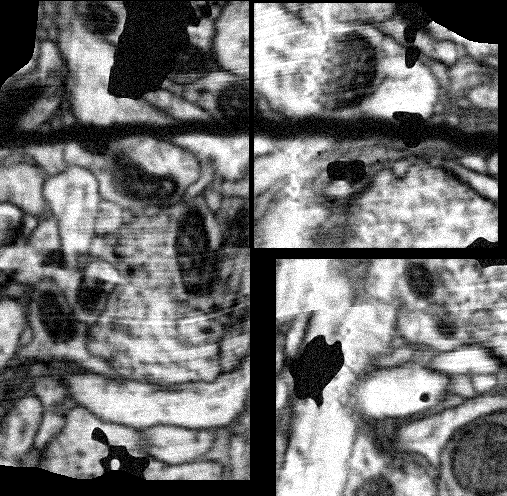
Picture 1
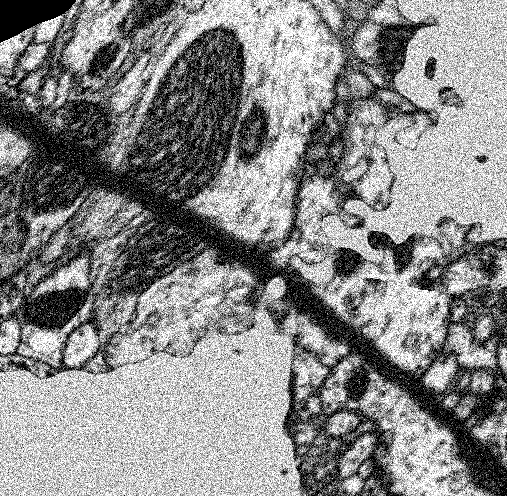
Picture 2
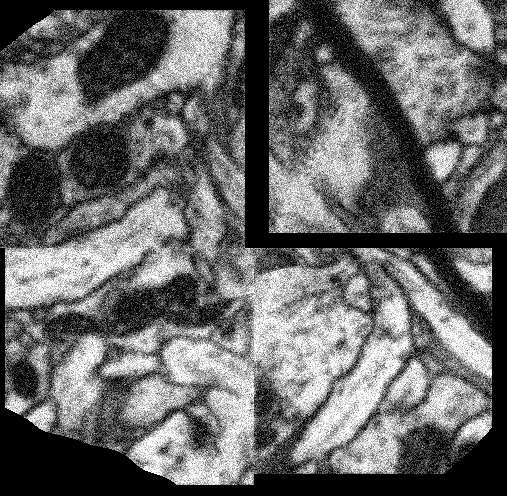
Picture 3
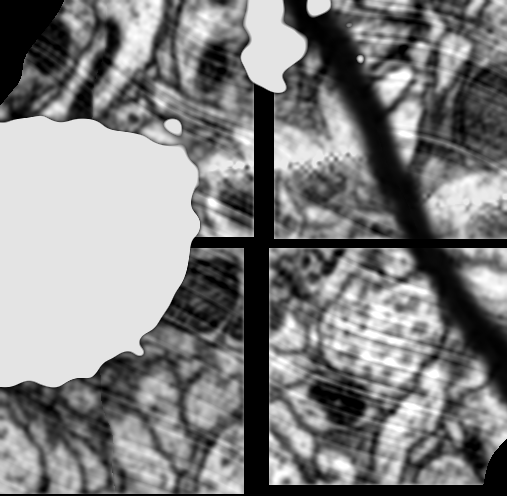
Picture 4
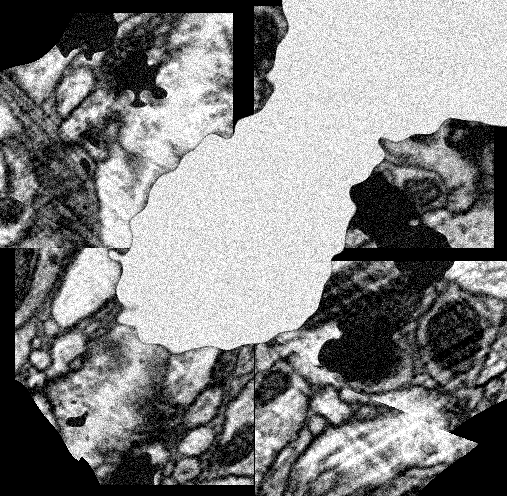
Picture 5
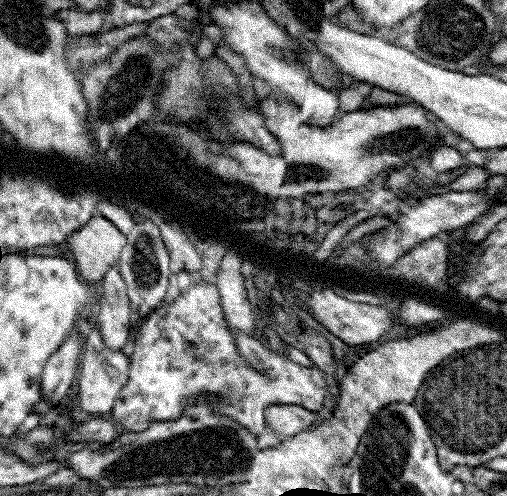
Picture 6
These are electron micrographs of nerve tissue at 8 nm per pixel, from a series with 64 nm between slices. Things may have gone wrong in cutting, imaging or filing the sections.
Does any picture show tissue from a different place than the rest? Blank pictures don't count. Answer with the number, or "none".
2

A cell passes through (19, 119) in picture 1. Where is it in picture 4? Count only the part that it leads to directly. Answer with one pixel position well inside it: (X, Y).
(65, 480)

